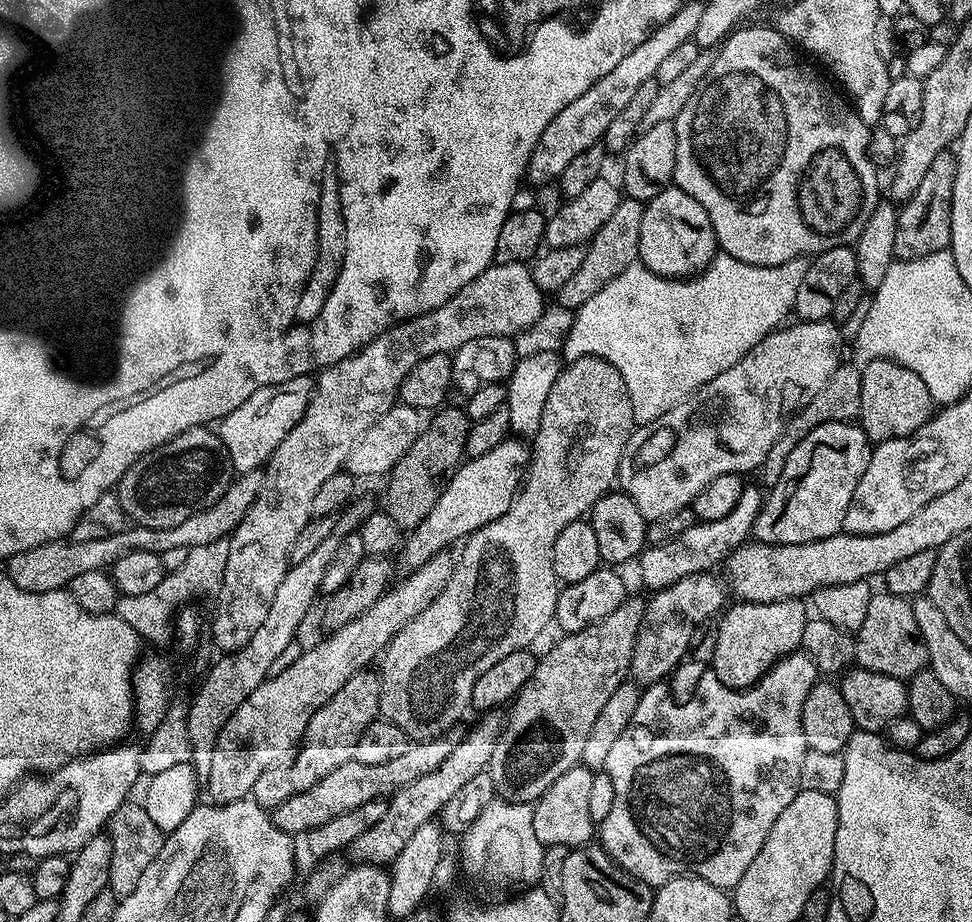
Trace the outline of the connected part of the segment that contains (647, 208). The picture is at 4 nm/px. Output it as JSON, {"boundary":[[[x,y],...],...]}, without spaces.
{"boundary":[[[669,186],[644,204],[642,234],[638,234],[639,263],[659,276],[691,278],[704,271],[718,254],[714,226],[710,226],[710,214],[690,194],[675,186]]]}

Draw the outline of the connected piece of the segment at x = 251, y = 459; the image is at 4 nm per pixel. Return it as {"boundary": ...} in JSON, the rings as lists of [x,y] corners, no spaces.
{"boundary":[[[312,376],[290,378],[290,382],[278,382],[274,386],[262,386],[238,410],[225,416],[218,424],[218,435],[228,451],[231,467],[237,473],[263,469],[271,460],[274,450],[294,430],[294,426],[306,414],[306,406],[312,397],[314,380]]]}

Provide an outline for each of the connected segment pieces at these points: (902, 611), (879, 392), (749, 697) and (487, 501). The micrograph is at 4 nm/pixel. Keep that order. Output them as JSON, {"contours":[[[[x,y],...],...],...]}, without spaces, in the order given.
{"contours":[[[[885,590],[879,592],[871,595],[864,623],[856,630],[855,661],[859,667],[874,670],[875,673],[909,680],[927,667],[928,651],[925,640],[914,619],[911,601]]],[[[875,360],[863,365],[862,378],[862,406],[858,423],[863,428],[869,441],[893,440],[914,434],[922,425],[934,415],[934,405],[930,398],[930,390],[914,374],[914,370],[906,370],[893,360]]],[[[797,650],[789,656],[783,656],[756,684],[751,684],[748,688],[726,686],[711,670],[705,670],[701,674],[689,700],[675,700],[668,693],[667,683],[647,685],[641,691],[638,710],[634,710],[630,726],[622,730],[622,735],[614,741],[614,747],[610,749],[610,755],[602,761],[602,771],[610,778],[610,782],[614,782],[614,806],[598,825],[598,840],[600,836],[599,843],[602,847],[626,871],[653,886],[687,874],[702,878],[719,888],[735,890],[738,882],[742,882],[742,874],[746,874],[750,862],[758,858],[758,850],[762,850],[762,842],[766,842],[774,822],[778,822],[778,814],[782,814],[782,810],[786,810],[786,806],[794,802],[796,793],[801,791],[802,758],[806,758],[808,753],[806,734],[802,734],[802,702],[806,702],[806,694],[810,694],[810,686],[814,686],[817,679],[818,673],[812,659],[805,656],[803,651]]],[[[509,438],[494,446],[494,450],[481,456],[465,459],[450,478],[446,490],[442,490],[442,498],[434,502],[434,510],[422,518],[416,528],[405,535],[403,544],[398,549],[397,565],[404,570],[424,566],[430,558],[439,552],[451,549],[451,544],[459,545],[467,540],[472,532],[482,526],[494,522],[494,518],[502,518],[506,510],[514,502],[516,493],[528,471],[530,448],[527,443]]]]}

